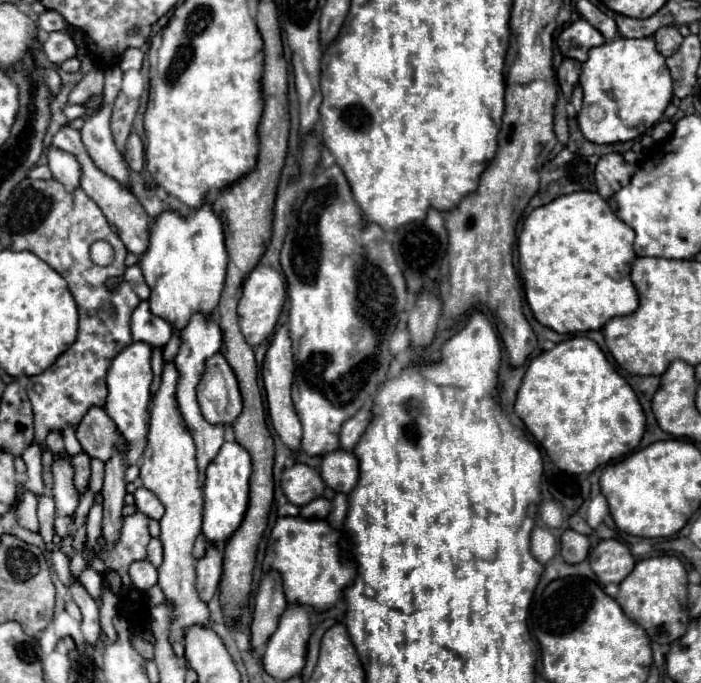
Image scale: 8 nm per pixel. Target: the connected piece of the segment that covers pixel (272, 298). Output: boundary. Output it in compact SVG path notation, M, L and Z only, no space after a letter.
M258 264L250 276L244 282L244 294L238 302L238 316L240 316L240 330L246 338L246 342L250 346L258 346L262 340L266 340L272 332L274 326L278 322L278 316L282 312L282 304L284 304L284 278L280 276L278 270L274 270L272 266L266 264Z

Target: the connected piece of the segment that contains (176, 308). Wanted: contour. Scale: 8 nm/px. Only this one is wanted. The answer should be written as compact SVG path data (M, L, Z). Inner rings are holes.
M204 204L188 216L172 210L162 212L150 224L150 246L140 258L140 268L150 288L150 312L164 318L176 332L180 332L196 312L210 316L224 288L226 264L228 254L222 220L214 214L210 204Z

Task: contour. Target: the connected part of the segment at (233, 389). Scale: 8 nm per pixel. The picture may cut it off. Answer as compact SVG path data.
M214 354L206 362L206 372L198 386L198 402L204 418L212 424L228 426L242 412L236 376L222 354Z

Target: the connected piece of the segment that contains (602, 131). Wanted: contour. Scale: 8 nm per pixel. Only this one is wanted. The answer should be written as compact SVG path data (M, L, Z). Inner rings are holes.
M618 38L592 48L588 52L588 60L582 64L580 70L580 86L584 90L584 104L578 114L578 126L582 134L594 144L626 142L646 134L664 116L664 110L672 100L672 78L666 68L666 58L656 50L654 40L648 38Z

